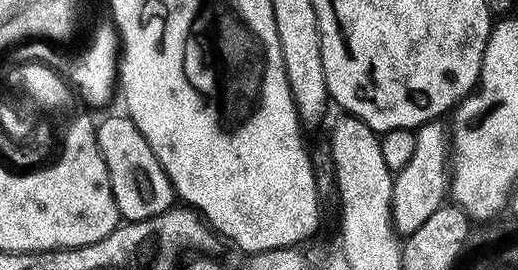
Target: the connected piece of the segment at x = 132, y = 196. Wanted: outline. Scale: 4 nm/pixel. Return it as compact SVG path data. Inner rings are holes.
M119 112L112 118L98 123L95 135L101 148L101 156L105 160L105 168L109 168L109 184L113 192L113 200L119 209L120 219L136 222L149 220L161 212L170 210L176 201L175 189L171 187L165 168L157 160L153 148L141 136L141 132L133 124L126 113Z

